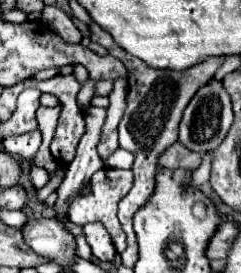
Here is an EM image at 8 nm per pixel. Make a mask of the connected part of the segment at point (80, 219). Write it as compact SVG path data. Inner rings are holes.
M101 168L99 172L95 172L93 180L91 180L91 190L89 194L77 196L71 206L69 206L69 218L73 224L87 224L87 222L101 222L107 232L111 234L111 240L117 248L117 252L121 254L125 250L125 232L121 230L121 224L117 220L117 204L119 200L131 190L133 186L133 172L131 170L117 170L117 168Z

